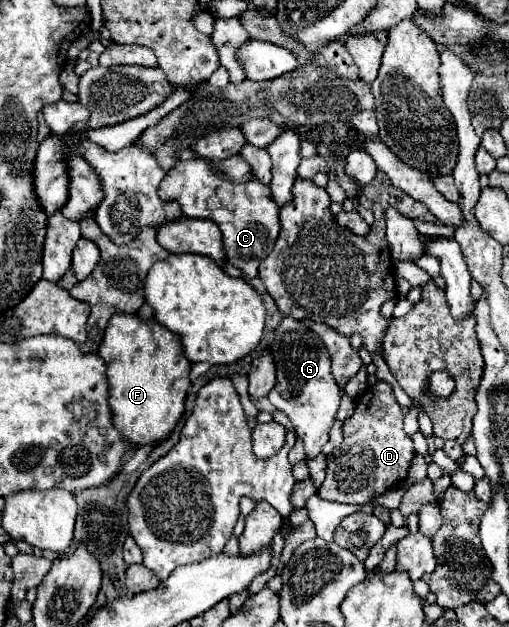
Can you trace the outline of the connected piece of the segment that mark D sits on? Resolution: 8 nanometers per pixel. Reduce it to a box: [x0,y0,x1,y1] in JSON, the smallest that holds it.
[318,380,416,506]

